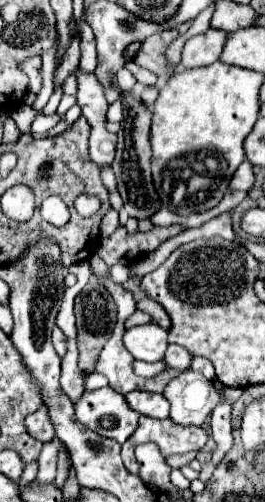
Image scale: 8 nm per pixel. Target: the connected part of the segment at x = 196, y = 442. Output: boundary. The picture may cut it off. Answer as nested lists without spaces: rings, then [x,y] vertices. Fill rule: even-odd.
[[[141,417],[137,431],[123,443],[123,463],[127,471],[138,475],[139,466],[135,461],[135,447],[139,443],[155,443],[163,457],[175,455],[175,453],[187,453],[187,451],[199,451],[207,443],[207,431],[203,427],[179,427],[173,419],[151,419]]]

